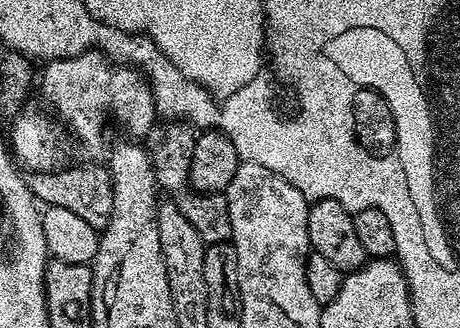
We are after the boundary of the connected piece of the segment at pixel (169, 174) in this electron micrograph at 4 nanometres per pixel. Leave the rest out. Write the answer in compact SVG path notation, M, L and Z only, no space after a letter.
M166 121L155 124L153 130L144 139L144 146L152 161L153 175L158 180L159 188L170 191L171 200L180 209L180 213L192 222L207 246L229 242L231 240L231 219L228 217L225 194L200 194L189 185L189 170L192 153L195 151L197 134L184 121Z

